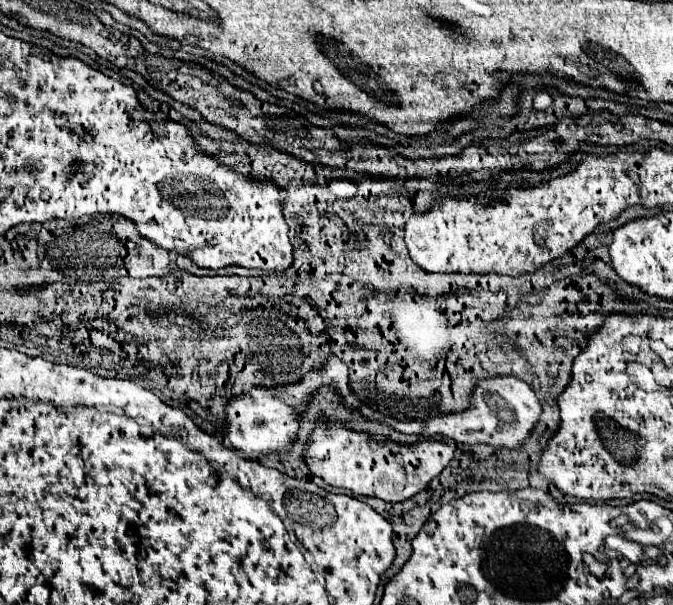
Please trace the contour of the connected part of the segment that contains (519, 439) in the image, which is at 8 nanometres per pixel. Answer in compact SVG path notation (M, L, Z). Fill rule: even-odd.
M499 376L499 378L477 382L475 394L473 394L473 404L465 412L437 416L437 418L431 418L425 422L393 420L387 426L395 428L397 432L403 432L403 434L421 434L421 436L443 434L461 444L489 444L495 448L519 450L523 446L523 442L531 436L533 428L537 426L541 412L543 412L541 400L535 396L533 388L527 382L517 380L513 376Z

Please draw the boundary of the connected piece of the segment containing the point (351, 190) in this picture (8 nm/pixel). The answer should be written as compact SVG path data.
M333 180L327 184L329 192L337 194L337 196L343 196L343 198L349 198L357 192L359 188L359 182L351 182L351 180Z

